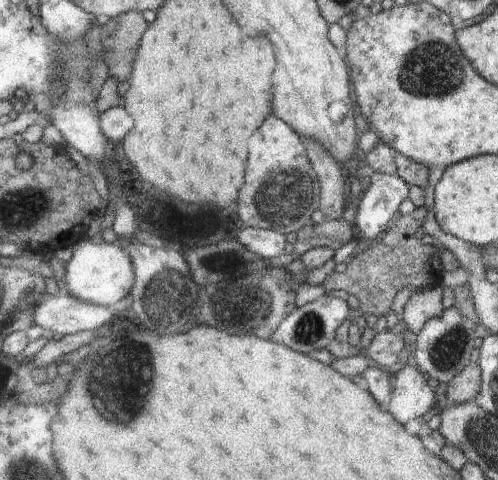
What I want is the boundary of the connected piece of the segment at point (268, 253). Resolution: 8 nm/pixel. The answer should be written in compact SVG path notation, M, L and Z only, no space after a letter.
M244 228L238 240L248 246L248 250L262 258L276 258L283 253L286 246L286 235L275 230Z

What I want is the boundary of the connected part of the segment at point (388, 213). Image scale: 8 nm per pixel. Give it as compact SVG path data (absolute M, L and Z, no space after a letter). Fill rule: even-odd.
M374 172L368 190L360 195L352 210L354 223L360 228L363 239L375 238L386 229L386 224L398 214L398 206L408 199L409 184L397 173Z

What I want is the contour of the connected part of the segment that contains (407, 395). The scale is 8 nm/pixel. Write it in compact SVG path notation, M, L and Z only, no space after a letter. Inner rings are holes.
M406 365L396 374L388 412L392 412L400 424L424 416L434 406L434 392L428 388L424 376L416 367Z

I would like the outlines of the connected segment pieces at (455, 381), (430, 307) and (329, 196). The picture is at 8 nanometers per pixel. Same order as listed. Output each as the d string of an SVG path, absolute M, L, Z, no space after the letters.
M471 362L462 372L459 372L448 382L447 396L452 403L464 404L468 400L474 401L480 392L481 370L478 362Z
M437 283L432 288L413 293L407 300L403 314L400 316L401 326L418 334L428 320L434 316L440 316L444 310L442 292L443 286Z
M308 138L305 143L312 168L320 177L320 210L328 219L345 217L344 182L348 171L337 162L330 152L324 150L324 146L318 140Z

